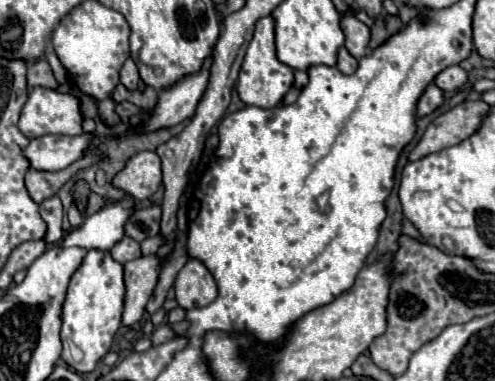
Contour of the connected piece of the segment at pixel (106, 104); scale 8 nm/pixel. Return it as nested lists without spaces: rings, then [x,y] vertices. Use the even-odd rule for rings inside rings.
[[[103,99],[101,103],[99,103],[99,113],[101,113],[101,119],[103,121],[109,121],[109,123],[117,123],[119,121],[119,117],[115,115],[115,111],[113,111],[113,99]]]

